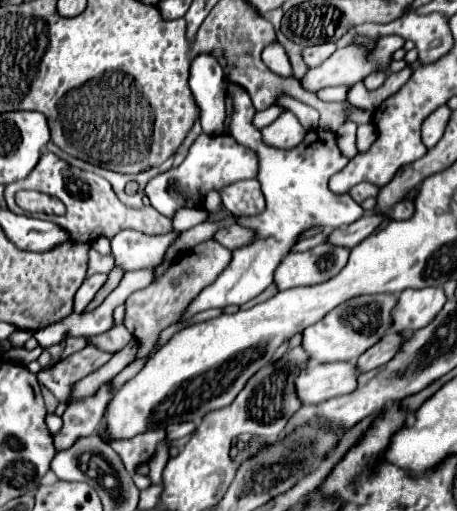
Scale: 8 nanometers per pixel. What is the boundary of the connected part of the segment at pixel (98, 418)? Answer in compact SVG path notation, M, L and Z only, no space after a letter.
M106 381L94 393L94 397L90 395L90 397L82 397L80 401L70 403L62 415L64 427L58 433L58 437L54 437L56 451L70 447L70 443L74 443L74 439L78 439L78 437L96 433L98 425L102 423L102 415L106 413L106 407L108 407L110 399L114 397L114 393L116 393L116 389L112 385L112 381Z

